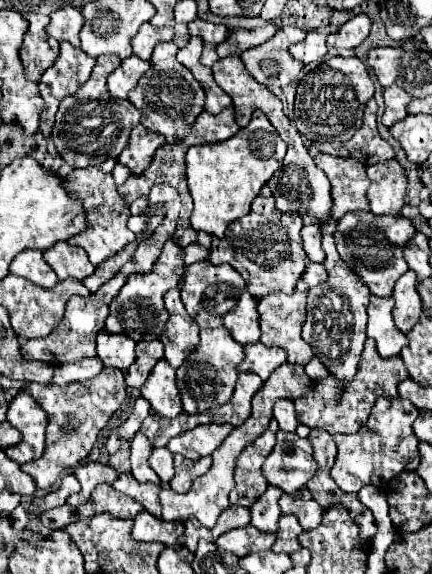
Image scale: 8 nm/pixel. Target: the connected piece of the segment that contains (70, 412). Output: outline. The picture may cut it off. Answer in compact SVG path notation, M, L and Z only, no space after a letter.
M105 367L101 371L101 375L97 375L93 379L73 381L63 387L39 385L39 383L25 385L23 391L29 393L31 397L35 397L35 401L43 407L43 411L47 411L47 419L49 419L47 449L45 449L43 457L21 465L21 469L33 477L33 481L39 489L49 489L57 481L57 477L63 469L79 465L89 455L89 451L93 449L93 445L97 441L99 431L107 425L111 415L119 409L119 405L127 397L125 389L127 387L125 387L123 373L119 369L109 369L109 367Z

